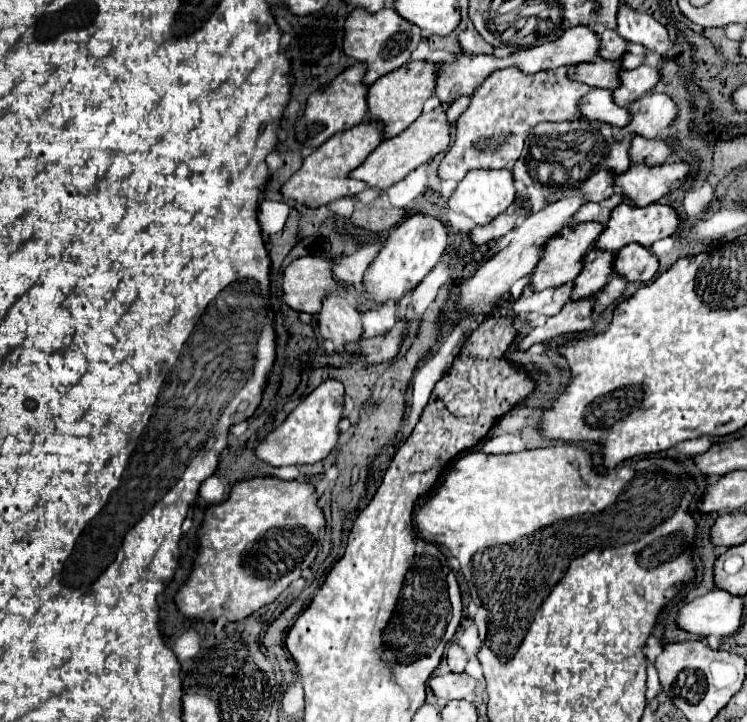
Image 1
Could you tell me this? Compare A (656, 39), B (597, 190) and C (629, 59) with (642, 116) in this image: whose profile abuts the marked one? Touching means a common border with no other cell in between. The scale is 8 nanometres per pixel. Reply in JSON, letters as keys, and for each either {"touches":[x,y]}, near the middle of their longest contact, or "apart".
{"A":"apart","B":"apart","C":"apart"}

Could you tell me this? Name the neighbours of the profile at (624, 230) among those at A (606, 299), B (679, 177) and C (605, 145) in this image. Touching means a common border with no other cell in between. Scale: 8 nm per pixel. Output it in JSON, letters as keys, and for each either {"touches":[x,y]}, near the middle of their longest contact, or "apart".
{"A":"apart","B":{"touches":[638,206]},"C":"apart"}

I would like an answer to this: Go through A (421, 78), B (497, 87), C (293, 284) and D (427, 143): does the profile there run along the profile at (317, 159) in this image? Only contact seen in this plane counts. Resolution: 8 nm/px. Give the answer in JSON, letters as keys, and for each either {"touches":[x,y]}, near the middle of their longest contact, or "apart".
{"A":{"touches":[379,123]},"B":"apart","C":"apart","D":{"touches":[360,164]}}

